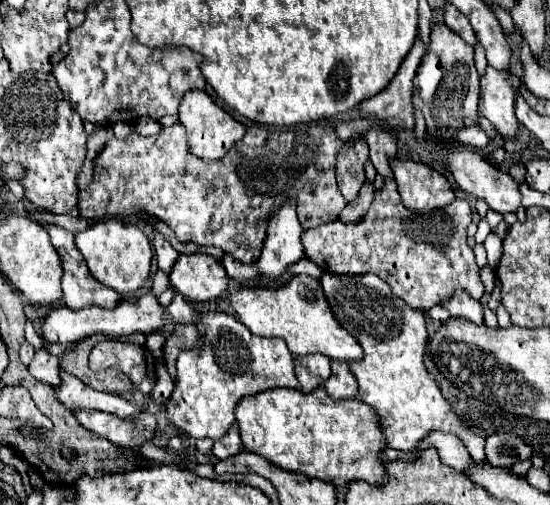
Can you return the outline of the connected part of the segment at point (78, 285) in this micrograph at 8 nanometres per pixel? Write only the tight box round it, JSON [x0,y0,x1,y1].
[45,224,119,310]

